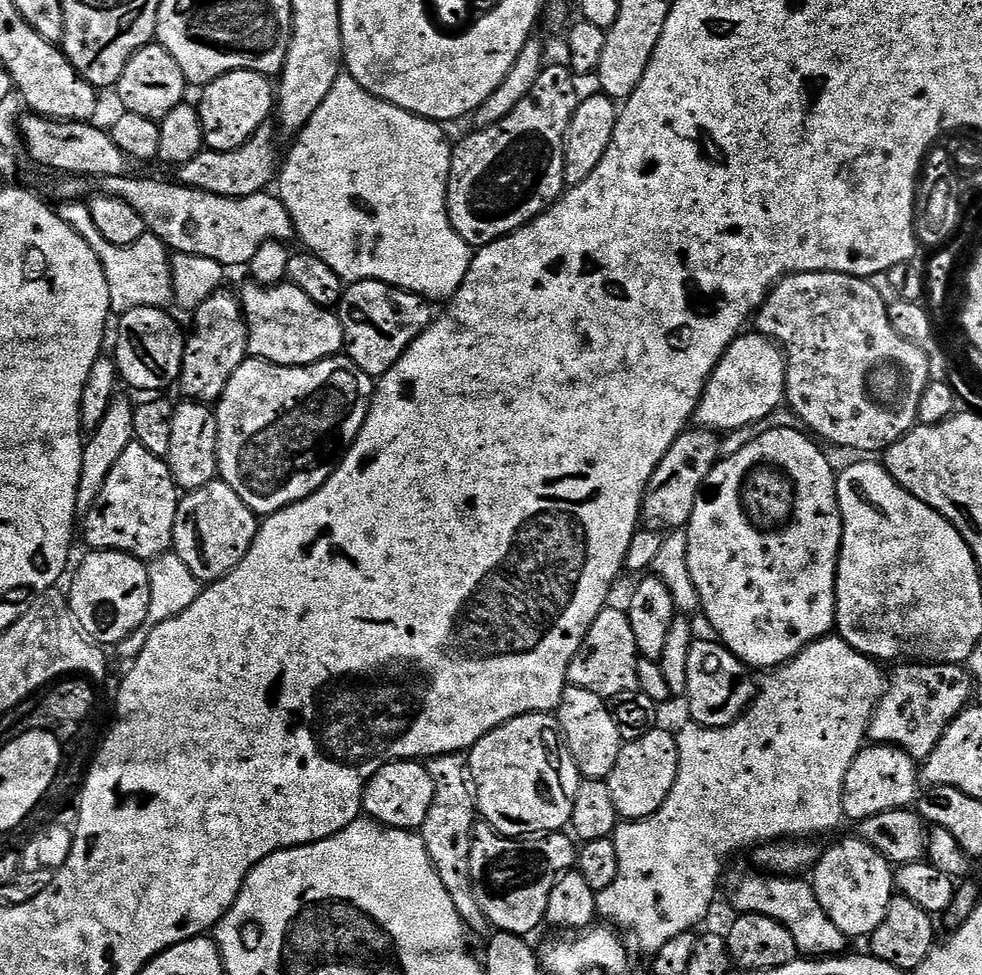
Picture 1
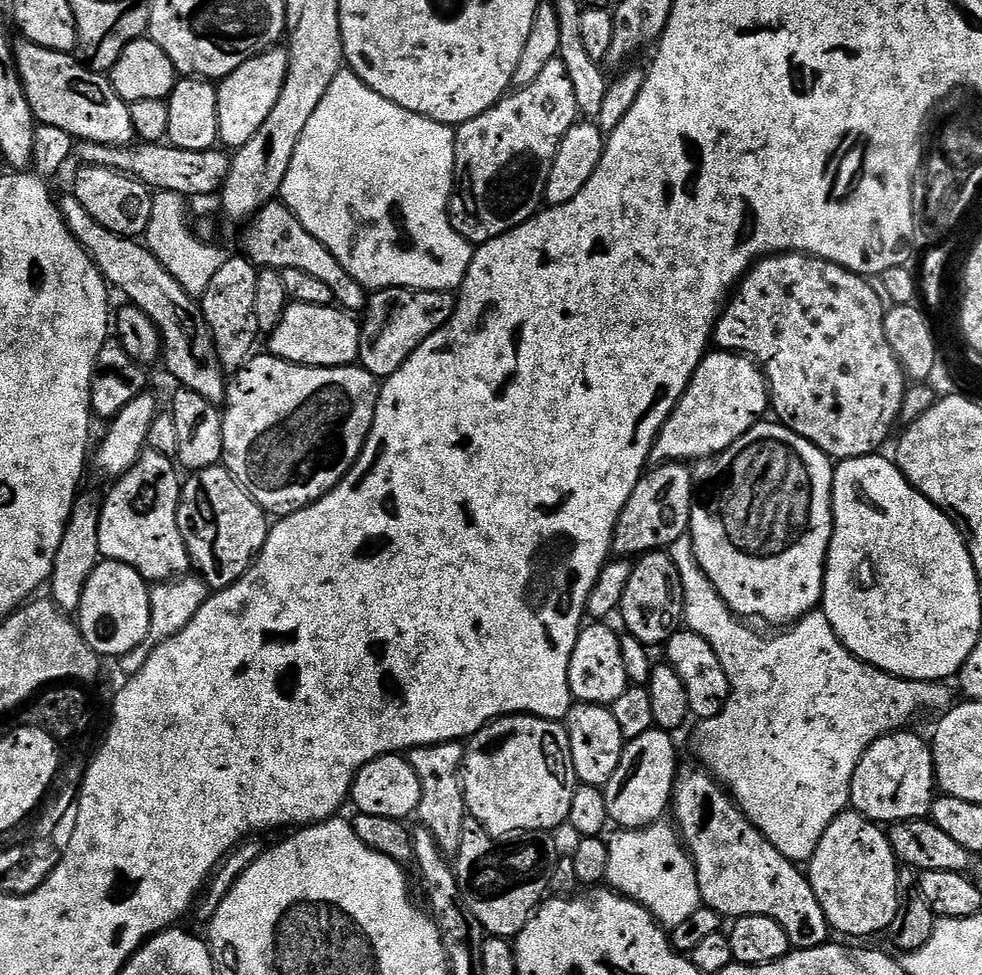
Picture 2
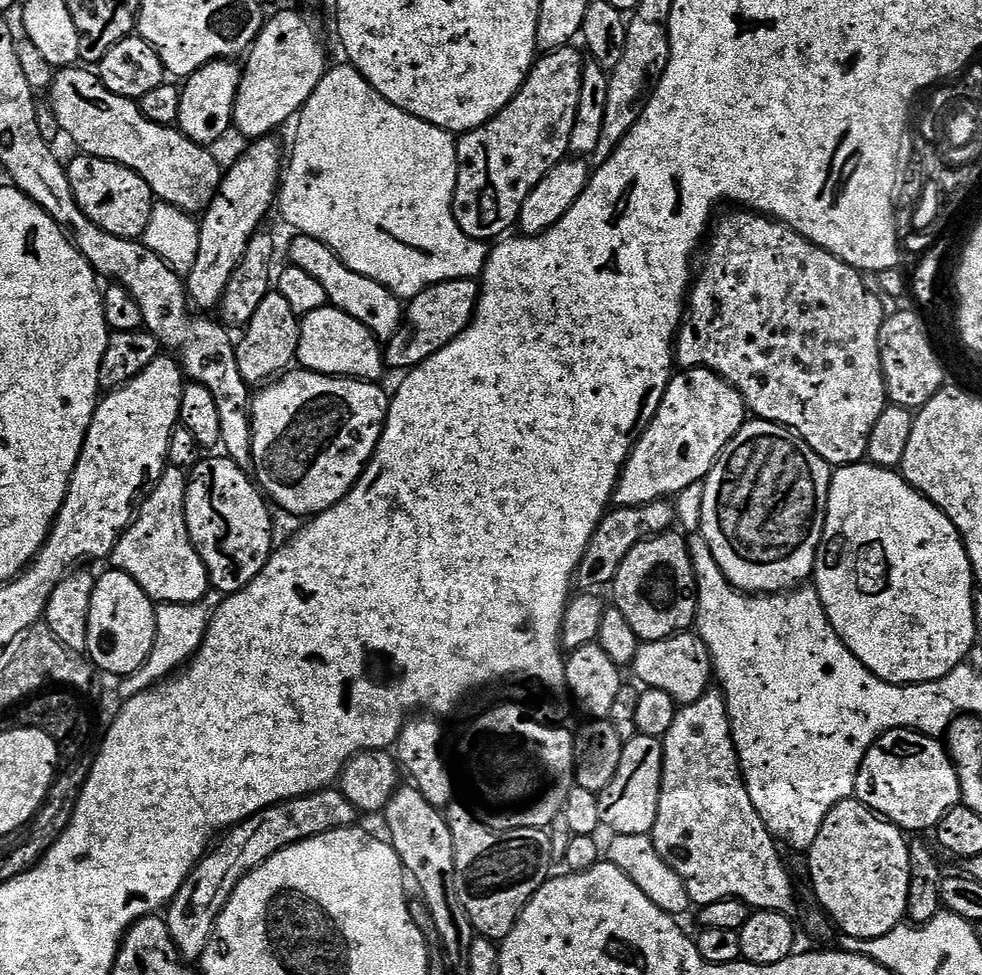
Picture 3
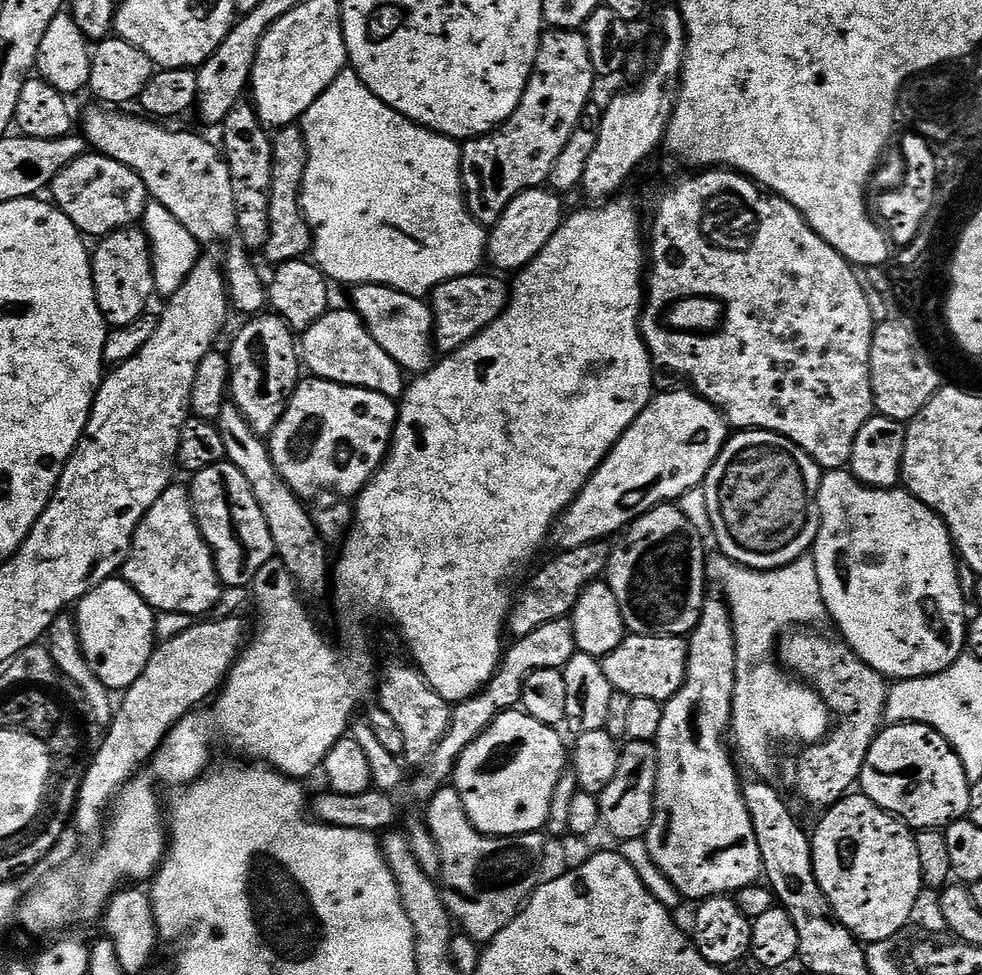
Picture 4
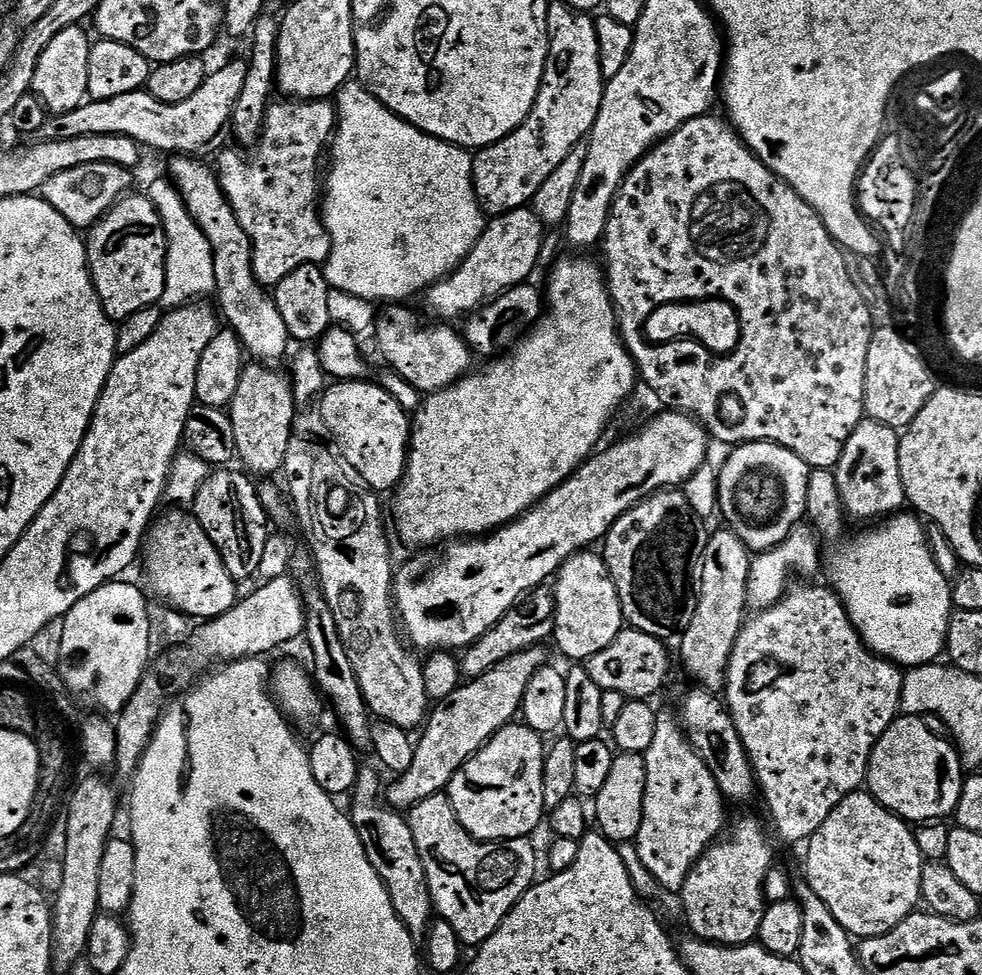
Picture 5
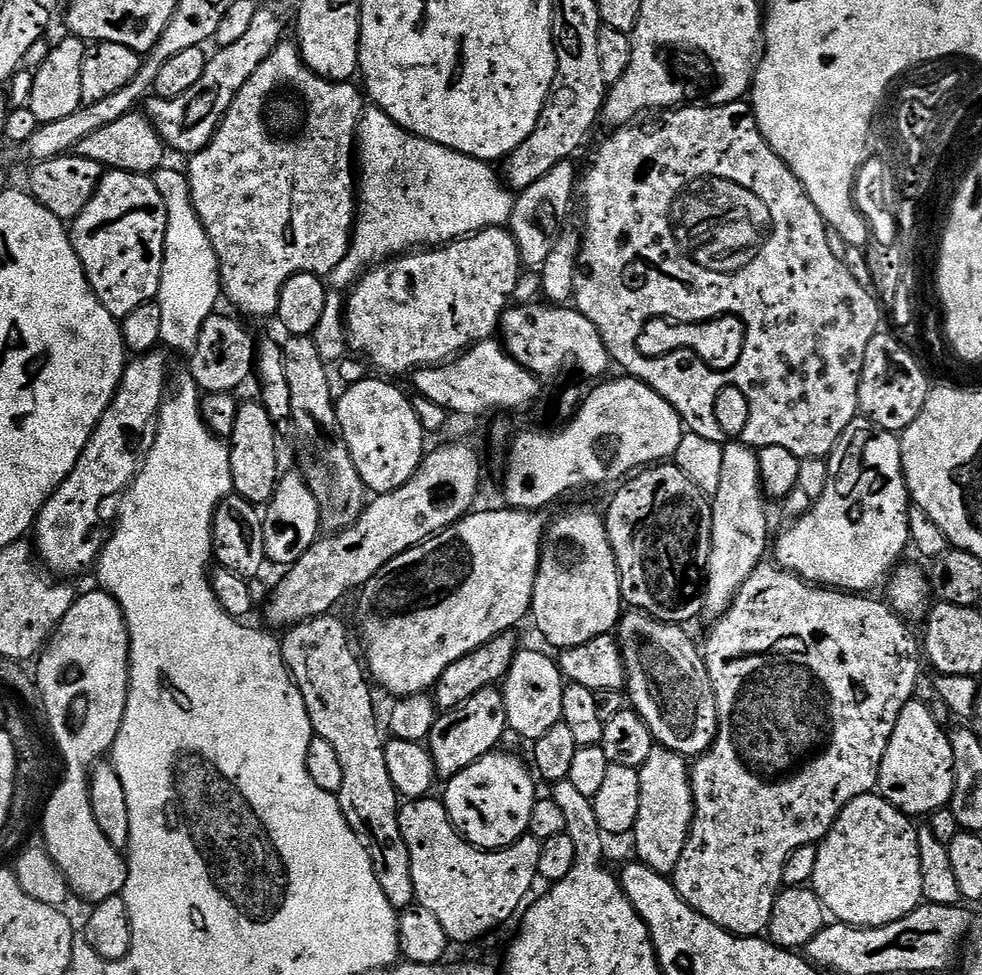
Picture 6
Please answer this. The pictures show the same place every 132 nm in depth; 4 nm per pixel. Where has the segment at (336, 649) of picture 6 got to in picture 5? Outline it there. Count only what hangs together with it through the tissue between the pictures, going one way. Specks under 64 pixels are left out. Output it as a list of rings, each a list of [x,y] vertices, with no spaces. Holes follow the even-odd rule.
[[[368,766],[361,767],[350,799],[352,825],[356,828],[356,833],[359,834],[362,846],[366,850],[366,858],[370,858],[370,866],[374,866],[378,878],[382,878],[390,894],[390,902],[400,921],[410,930],[412,939],[417,942],[423,941],[432,927],[434,909],[430,898],[430,886],[426,882],[426,870],[422,866],[418,846],[414,846],[414,834],[407,819],[382,799],[380,776]]]

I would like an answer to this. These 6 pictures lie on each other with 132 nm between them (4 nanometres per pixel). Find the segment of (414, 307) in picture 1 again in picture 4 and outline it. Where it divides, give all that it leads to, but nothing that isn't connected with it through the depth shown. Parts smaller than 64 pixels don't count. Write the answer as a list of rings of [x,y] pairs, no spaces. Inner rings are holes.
[[[473,274],[471,276],[463,276],[462,278],[454,278],[442,282],[430,294],[430,307],[432,310],[432,323],[434,325],[434,344],[437,349],[441,348],[441,353],[451,354],[457,352],[466,342],[470,342],[478,334],[482,334],[482,330],[486,330],[501,314],[508,304],[510,288],[507,283],[503,284],[499,280],[501,277],[484,276],[485,274]]]

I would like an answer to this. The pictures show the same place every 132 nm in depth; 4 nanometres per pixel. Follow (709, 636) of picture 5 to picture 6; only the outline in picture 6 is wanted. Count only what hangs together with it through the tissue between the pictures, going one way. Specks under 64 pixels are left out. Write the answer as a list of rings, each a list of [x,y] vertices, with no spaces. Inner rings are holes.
[[[730,442],[723,447],[722,456],[722,469],[720,475],[720,483],[718,487],[718,492],[711,499],[712,506],[712,524],[711,524],[711,546],[710,546],[710,558],[707,559],[707,586],[704,589],[704,610],[703,617],[708,618],[710,622],[714,622],[725,615],[728,612],[729,606],[732,605],[736,598],[737,593],[740,592],[740,588],[745,584],[746,578],[753,573],[753,570],[765,559],[764,552],[766,550],[766,544],[770,542],[770,536],[768,540],[768,516],[766,514],[766,506],[764,504],[766,501],[766,496],[763,491],[763,484],[761,482],[761,472],[760,472],[760,459],[759,455],[751,448],[746,447],[744,444],[739,442]]]

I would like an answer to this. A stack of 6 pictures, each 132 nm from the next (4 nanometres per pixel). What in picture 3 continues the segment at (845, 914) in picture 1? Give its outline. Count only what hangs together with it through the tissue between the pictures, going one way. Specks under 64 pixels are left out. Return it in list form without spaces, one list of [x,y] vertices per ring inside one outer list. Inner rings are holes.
[[[853,798],[838,802],[818,838],[806,850],[808,876],[816,891],[815,903],[828,913],[828,919],[846,936],[873,940],[890,934],[908,915],[910,894],[909,841],[895,824],[871,812]]]

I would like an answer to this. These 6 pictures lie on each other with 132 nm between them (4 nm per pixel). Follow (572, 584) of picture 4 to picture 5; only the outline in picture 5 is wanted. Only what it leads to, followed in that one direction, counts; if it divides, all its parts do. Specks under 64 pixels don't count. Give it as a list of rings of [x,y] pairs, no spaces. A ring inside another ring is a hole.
[[[541,586],[528,592],[483,638],[463,649],[462,659],[459,661],[461,673],[468,680],[477,680],[479,676],[486,674],[486,670],[498,666],[498,662],[502,662],[502,658],[510,658],[510,654],[518,654],[527,648],[534,648],[551,641],[554,636],[555,619],[556,598],[553,589]]]

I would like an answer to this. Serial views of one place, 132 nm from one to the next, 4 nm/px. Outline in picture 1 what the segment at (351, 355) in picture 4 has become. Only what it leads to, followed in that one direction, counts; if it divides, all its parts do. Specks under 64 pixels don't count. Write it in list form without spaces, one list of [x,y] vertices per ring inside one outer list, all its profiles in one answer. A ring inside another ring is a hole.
[[[248,282],[244,292],[239,293],[240,305],[244,307],[244,317],[248,323],[248,356],[258,360],[269,360],[271,364],[281,364],[287,368],[301,368],[319,360],[329,360],[344,352],[344,331],[339,315],[333,309],[318,306],[314,298],[302,294],[298,286],[290,283],[257,284]]]

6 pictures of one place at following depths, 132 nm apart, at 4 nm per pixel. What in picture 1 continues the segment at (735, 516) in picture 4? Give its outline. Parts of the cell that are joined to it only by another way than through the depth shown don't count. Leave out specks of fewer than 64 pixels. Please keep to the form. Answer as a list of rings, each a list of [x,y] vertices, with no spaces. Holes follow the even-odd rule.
[[[775,428],[742,446],[738,454],[723,457],[700,489],[700,497],[686,525],[690,578],[694,578],[694,586],[698,590],[702,616],[708,619],[709,626],[716,631],[715,639],[752,670],[771,670],[790,663],[803,648],[829,635],[836,626],[836,567],[840,561],[840,543],[844,533],[844,523],[836,501],[837,473],[832,472],[832,464],[824,457],[823,450],[819,448],[821,445],[811,435],[805,435],[796,428]]]

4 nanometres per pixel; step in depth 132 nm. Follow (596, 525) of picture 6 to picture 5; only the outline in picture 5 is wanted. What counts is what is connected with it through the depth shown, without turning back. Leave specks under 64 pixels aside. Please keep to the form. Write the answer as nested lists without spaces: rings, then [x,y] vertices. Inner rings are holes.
[[[585,550],[571,556],[561,564],[554,577],[556,619],[554,621],[554,644],[572,662],[587,662],[598,650],[606,650],[625,627],[618,590],[604,565],[603,555]]]

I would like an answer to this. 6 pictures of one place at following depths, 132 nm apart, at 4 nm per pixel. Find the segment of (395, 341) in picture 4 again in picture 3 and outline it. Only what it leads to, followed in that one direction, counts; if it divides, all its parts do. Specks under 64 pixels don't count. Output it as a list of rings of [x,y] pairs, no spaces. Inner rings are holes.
[[[301,236],[291,237],[292,245],[288,248],[291,267],[306,270],[306,274],[318,278],[322,287],[326,289],[328,304],[331,307],[350,314],[350,318],[358,318],[362,326],[366,326],[375,334],[377,340],[387,342],[400,331],[402,327],[402,301],[395,296],[382,282],[374,282],[374,278],[366,278],[362,274],[354,274],[328,249],[325,244],[318,242],[318,238]]]

